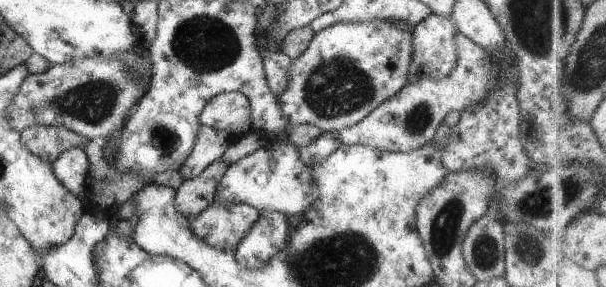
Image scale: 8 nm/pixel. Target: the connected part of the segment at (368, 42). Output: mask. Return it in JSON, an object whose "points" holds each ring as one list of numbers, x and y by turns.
{"points":[[392,20,339,22,322,29,313,36,307,49,298,58,292,58,288,67,287,87,277,97,283,117,295,126,313,124,322,132,341,131,361,121,408,82,411,56,411,30,398,28]]}

